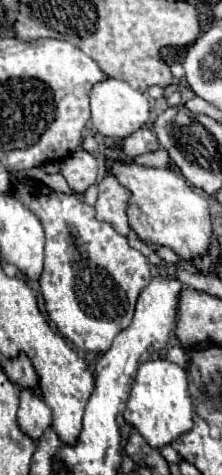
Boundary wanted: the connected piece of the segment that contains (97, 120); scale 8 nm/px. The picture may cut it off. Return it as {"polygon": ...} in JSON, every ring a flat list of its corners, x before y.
{"polygon":[[105,79,91,89,91,123,105,137,119,139,119,141,127,139,129,135,145,127,145,123,149,121,149,115,151,115,151,107,147,97,135,91,127,81]]}

